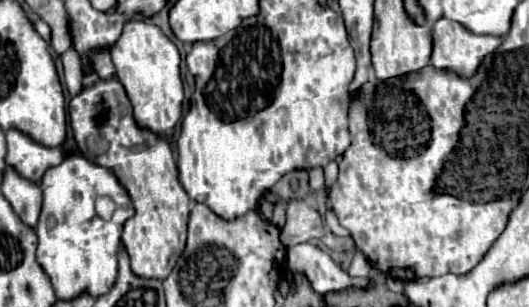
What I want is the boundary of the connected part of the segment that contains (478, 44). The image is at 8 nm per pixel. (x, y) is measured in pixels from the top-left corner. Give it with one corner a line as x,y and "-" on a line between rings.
438,20
432,28
434,48
430,64
440,70
450,70
458,76
470,78
476,74
484,56
500,46
500,38
478,36
452,20

